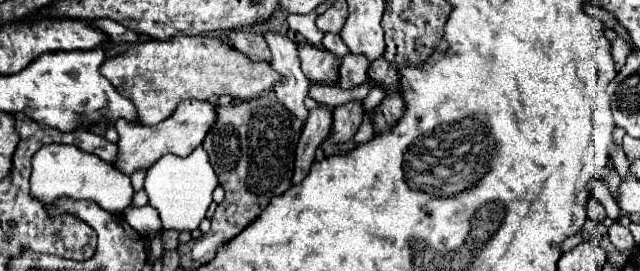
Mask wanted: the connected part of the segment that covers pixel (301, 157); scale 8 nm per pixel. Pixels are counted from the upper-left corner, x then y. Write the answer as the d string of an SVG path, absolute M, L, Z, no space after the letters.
M318 103L310 109L306 125L302 127L302 135L296 145L296 163L294 163L294 183L300 183L314 163L314 153L326 135L332 129L332 107L326 103Z

